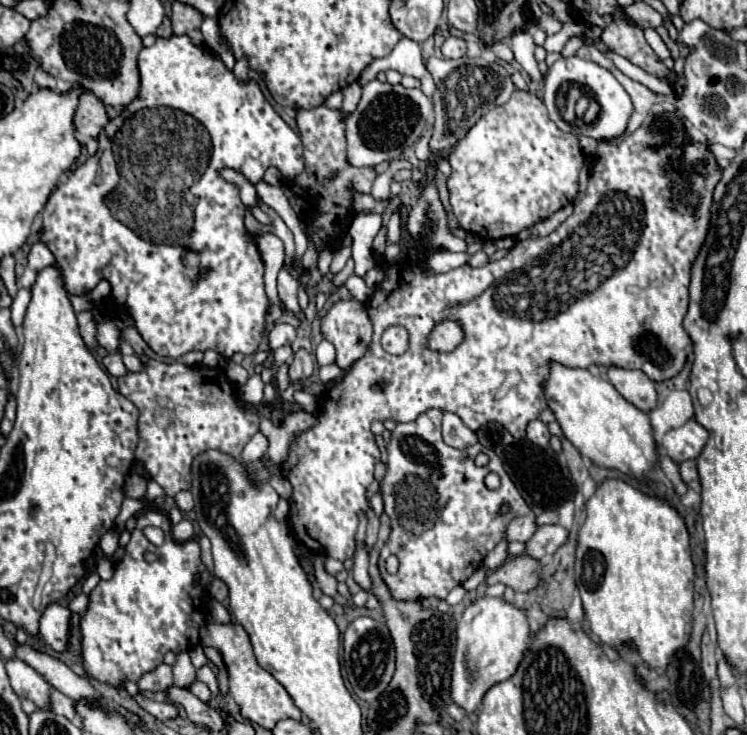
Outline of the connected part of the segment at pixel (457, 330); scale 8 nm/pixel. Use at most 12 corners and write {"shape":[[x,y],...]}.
{"shape":[[441,322],[429,336],[429,348],[455,350],[463,340],[457,322]]}

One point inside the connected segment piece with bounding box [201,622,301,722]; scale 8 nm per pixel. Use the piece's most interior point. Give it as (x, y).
(258, 695)

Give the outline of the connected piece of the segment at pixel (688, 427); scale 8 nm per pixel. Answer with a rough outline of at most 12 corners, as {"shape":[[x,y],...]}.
{"shape":[[699,422],[665,432],[663,448],[679,462],[697,458],[709,438]]}

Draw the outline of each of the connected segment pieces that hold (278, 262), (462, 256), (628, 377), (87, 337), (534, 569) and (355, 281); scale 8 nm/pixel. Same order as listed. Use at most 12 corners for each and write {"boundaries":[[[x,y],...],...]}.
{"boundaries":[[[273,232],[259,234],[265,262],[265,290],[277,300],[277,274],[283,268],[283,242]],[[435,252],[427,258],[431,272],[449,272],[467,264],[467,252]],[[611,366],[609,382],[639,410],[657,406],[655,382]],[[79,312],[79,328],[85,344],[93,350],[97,342],[97,326],[93,314]],[[527,554],[509,558],[489,574],[503,582],[529,592],[539,582],[541,564]],[[357,274],[347,278],[349,288],[355,300],[367,302],[373,294]]]}

